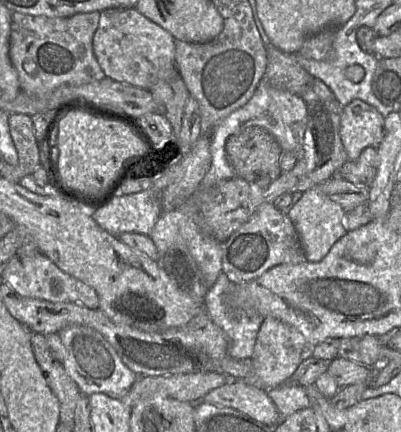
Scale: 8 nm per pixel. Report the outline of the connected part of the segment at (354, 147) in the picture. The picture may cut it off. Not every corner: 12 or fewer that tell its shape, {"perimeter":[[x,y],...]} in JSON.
{"perimeter":[[355,99],[343,106],[348,159],[382,140],[384,117]]}

